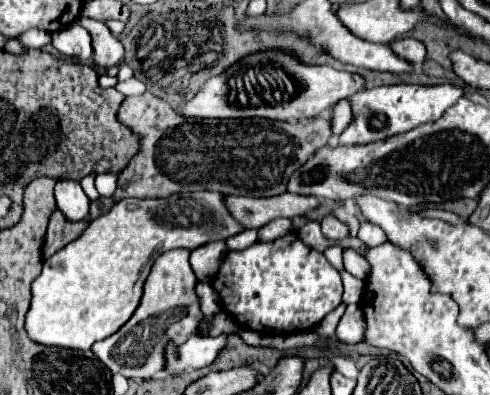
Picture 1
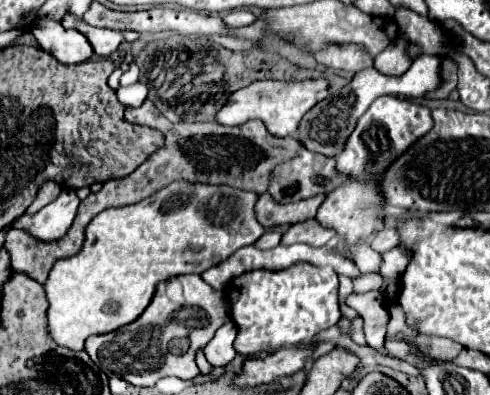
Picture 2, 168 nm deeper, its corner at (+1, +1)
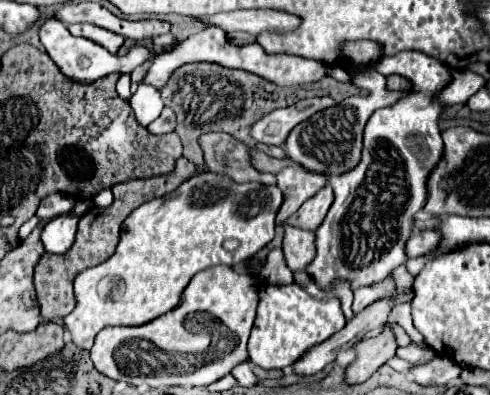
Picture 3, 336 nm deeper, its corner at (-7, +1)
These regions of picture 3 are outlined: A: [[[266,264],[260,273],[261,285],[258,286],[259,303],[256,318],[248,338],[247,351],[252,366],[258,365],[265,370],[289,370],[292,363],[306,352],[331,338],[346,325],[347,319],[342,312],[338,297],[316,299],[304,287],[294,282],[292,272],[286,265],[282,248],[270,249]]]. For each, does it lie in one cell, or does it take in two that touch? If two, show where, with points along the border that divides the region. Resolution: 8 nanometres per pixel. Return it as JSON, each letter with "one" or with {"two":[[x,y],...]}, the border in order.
{"A":{"two":[[261,282],[277,283],[293,282]]}}

